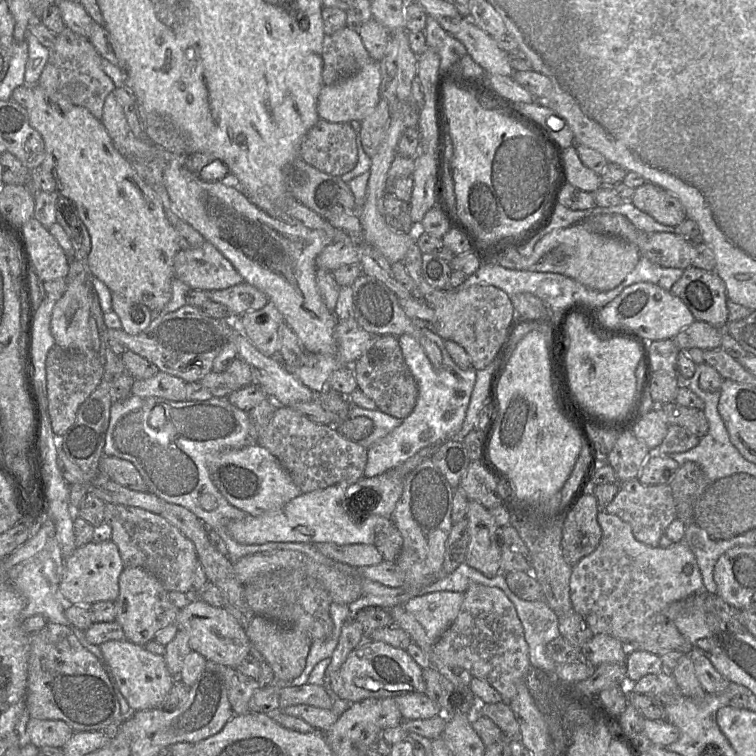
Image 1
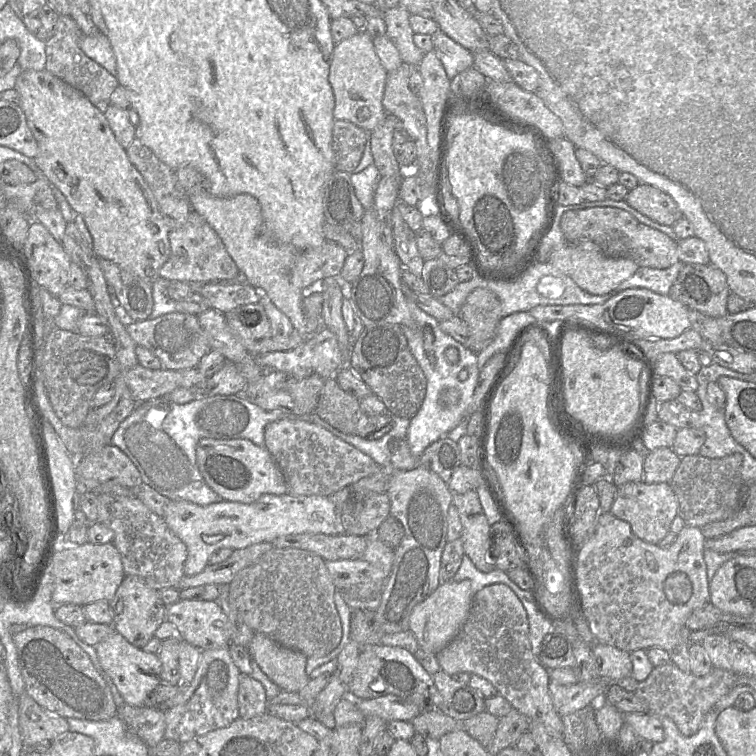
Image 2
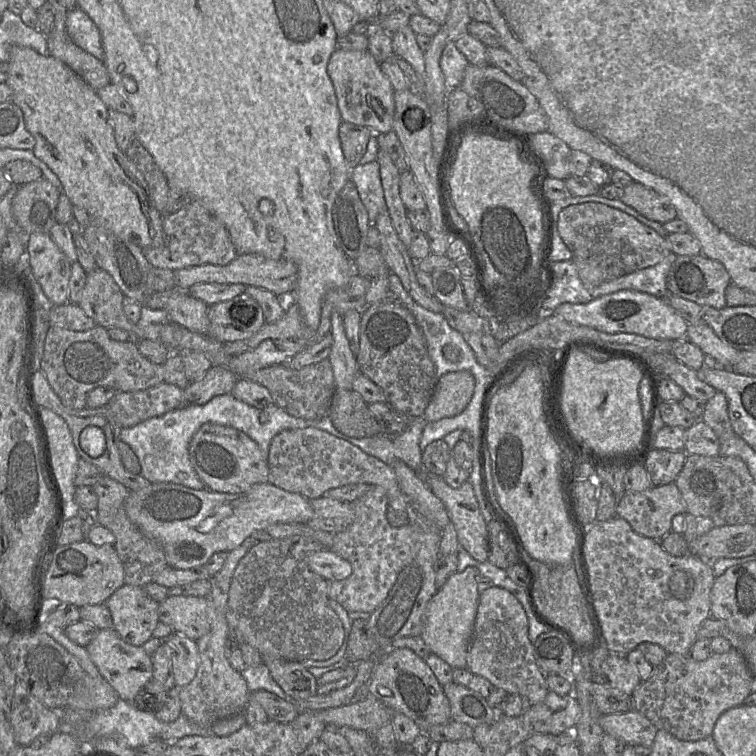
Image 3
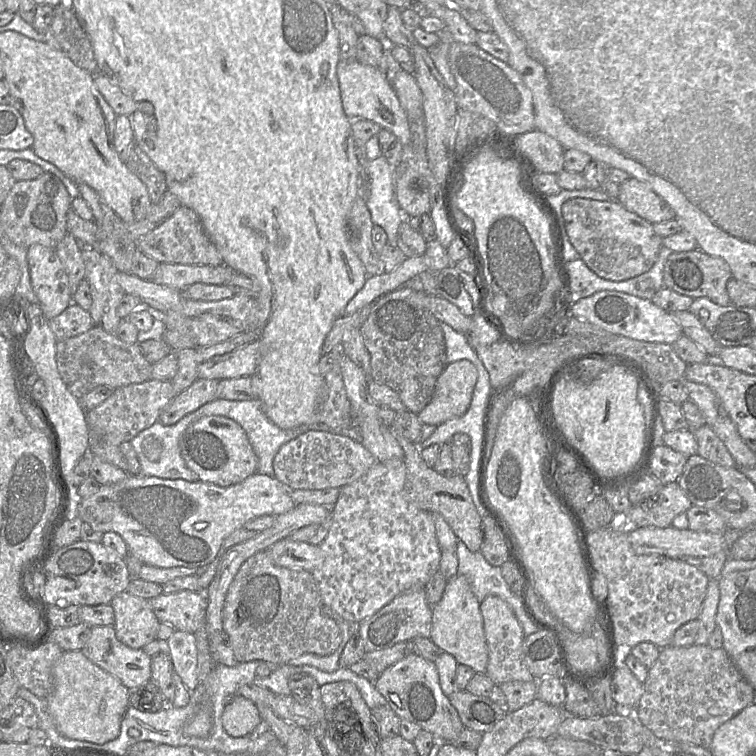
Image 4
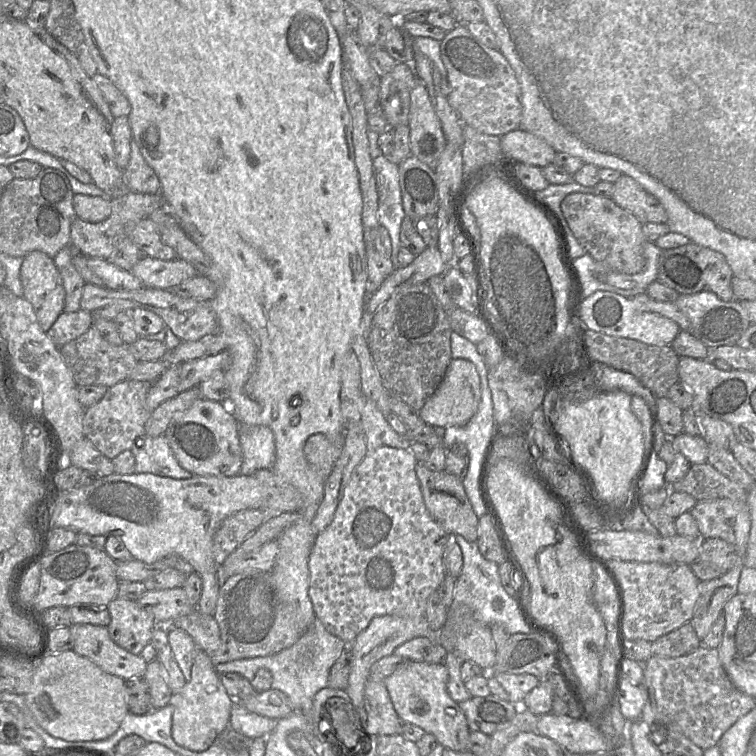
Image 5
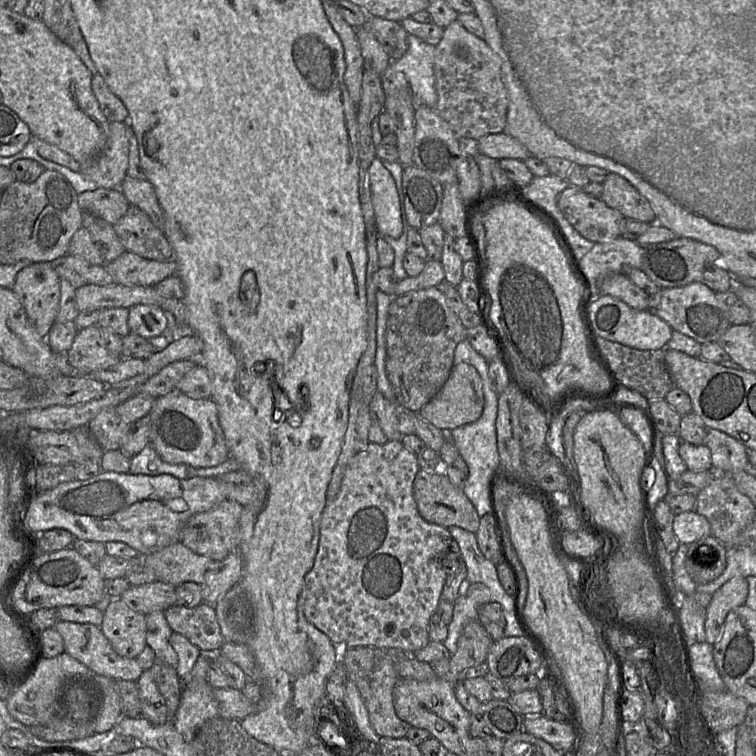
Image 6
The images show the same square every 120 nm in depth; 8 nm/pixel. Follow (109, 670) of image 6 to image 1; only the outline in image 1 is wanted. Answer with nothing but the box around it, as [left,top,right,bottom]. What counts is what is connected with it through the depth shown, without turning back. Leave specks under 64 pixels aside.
[99,639,175,712]

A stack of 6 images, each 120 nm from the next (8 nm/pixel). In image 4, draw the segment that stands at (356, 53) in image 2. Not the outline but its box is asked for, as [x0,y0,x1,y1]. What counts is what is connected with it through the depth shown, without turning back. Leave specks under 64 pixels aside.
[336,59,410,147]

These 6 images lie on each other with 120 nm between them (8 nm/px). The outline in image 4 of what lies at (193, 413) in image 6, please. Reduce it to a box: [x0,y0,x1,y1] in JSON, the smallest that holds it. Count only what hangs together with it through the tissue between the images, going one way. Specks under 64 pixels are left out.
[179,415,258,487]

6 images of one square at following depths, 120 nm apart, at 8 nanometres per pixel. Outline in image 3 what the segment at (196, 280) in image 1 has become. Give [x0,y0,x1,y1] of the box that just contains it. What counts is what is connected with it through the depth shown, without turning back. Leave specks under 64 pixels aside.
[143,200,238,271]

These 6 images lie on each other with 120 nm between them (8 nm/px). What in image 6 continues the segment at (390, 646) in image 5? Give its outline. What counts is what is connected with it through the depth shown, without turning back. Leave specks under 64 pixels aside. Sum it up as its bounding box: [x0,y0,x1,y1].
[343,679,380,744]

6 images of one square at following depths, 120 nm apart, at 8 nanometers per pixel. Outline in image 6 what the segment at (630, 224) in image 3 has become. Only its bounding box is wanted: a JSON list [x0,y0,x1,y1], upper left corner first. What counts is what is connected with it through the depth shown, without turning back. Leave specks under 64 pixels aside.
[557,186,627,243]

